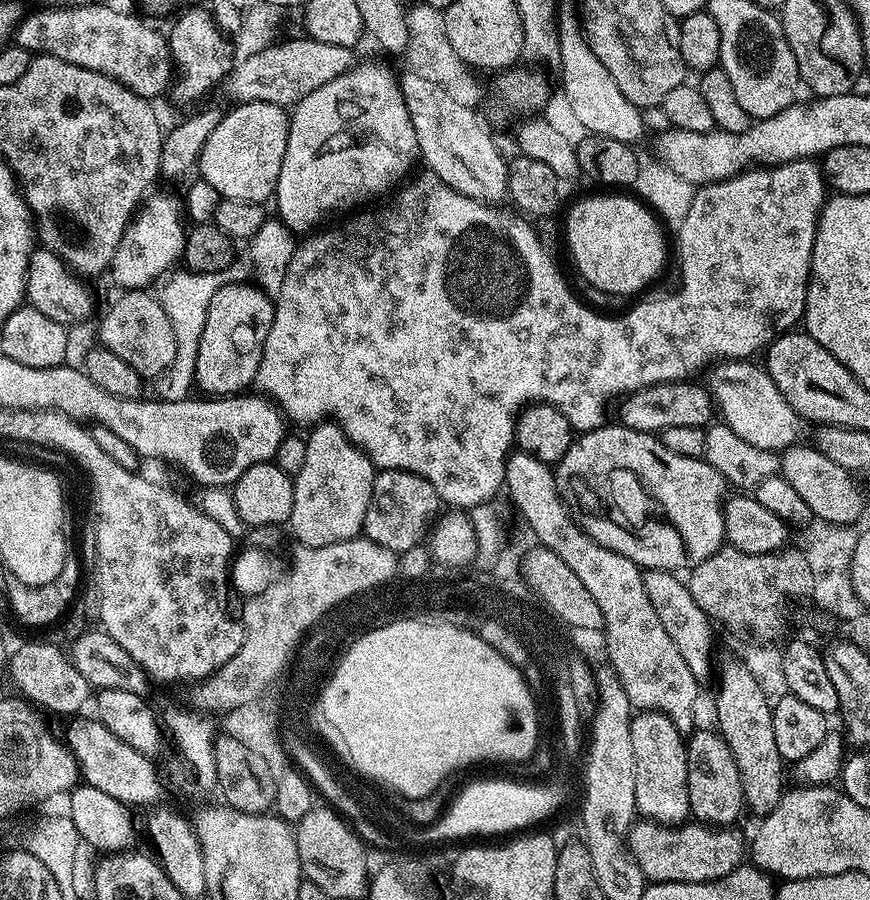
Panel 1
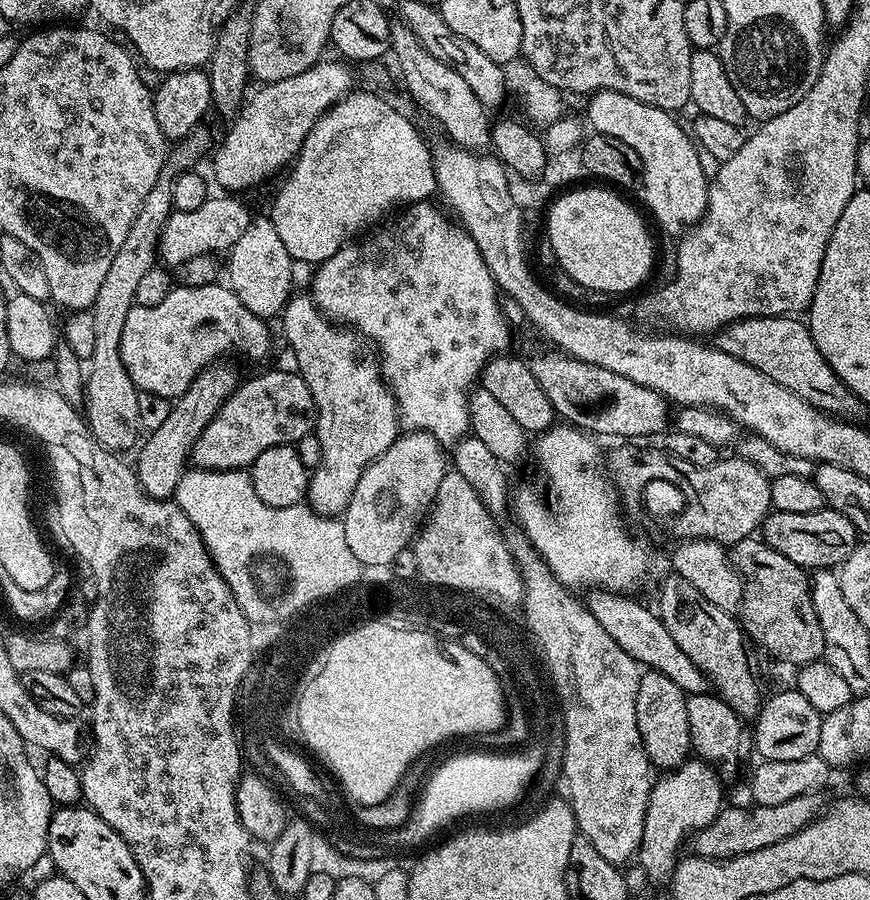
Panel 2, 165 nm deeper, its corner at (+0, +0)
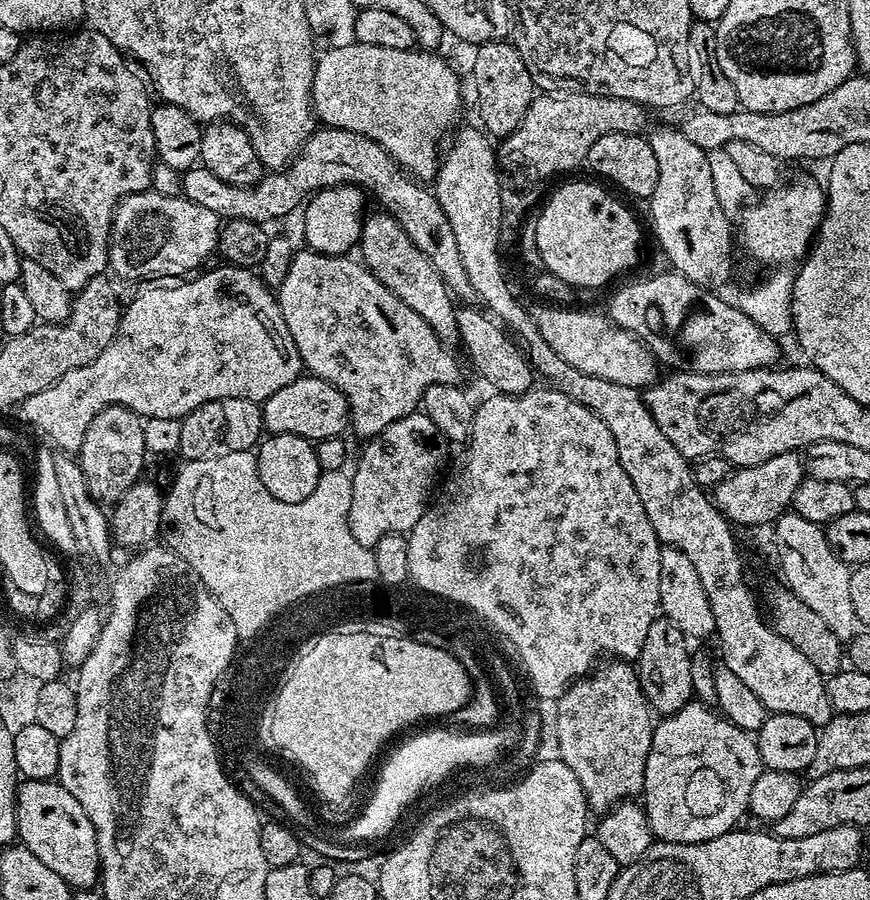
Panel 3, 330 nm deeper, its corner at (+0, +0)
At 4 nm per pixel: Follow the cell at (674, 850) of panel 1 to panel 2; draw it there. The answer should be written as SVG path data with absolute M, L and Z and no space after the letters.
M811 792L798 794L798 798L790 798L790 802L782 802L782 806L762 806L753 803L752 808L720 809L716 817L709 819L705 828L700 828L692 836L691 851L698 856L711 860L729 860L742 854L750 854L754 850L762 850L762 846L774 846L774 842L782 842L782 838L790 838L790 834L798 834L810 821L816 819L825 807L823 795Z

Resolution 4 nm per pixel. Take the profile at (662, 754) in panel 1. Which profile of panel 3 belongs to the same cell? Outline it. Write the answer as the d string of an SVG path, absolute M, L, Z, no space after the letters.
M658 618L650 622L650 630L646 633L646 642L642 642L642 650L638 657L638 675L640 688L648 699L648 706L653 713L661 717L673 716L682 706L693 703L692 683L690 682L690 662L692 652L688 648L689 641L674 622Z

